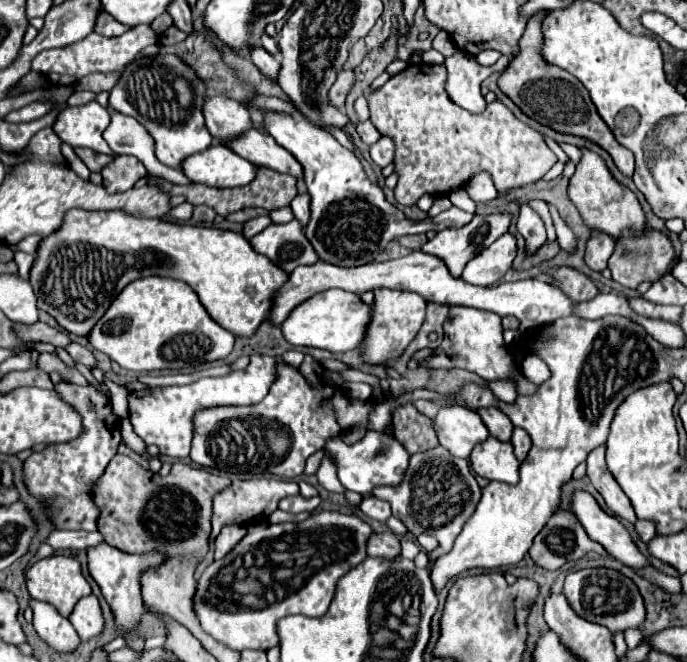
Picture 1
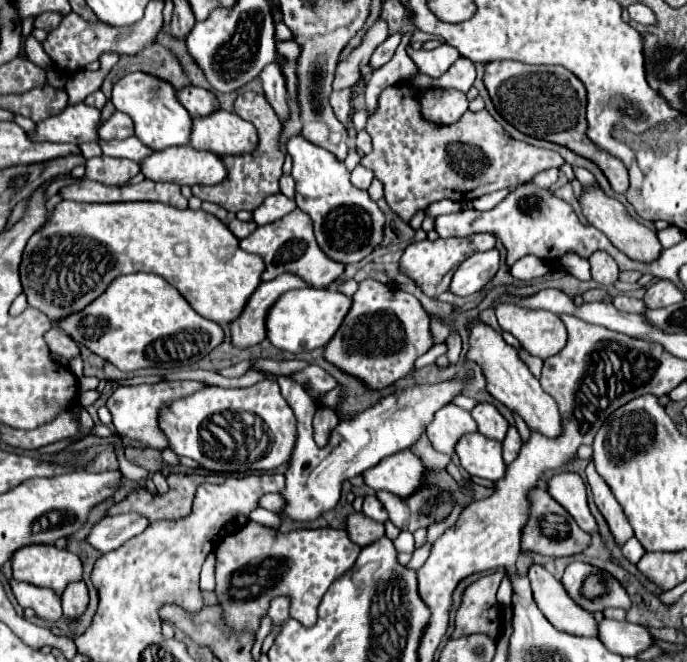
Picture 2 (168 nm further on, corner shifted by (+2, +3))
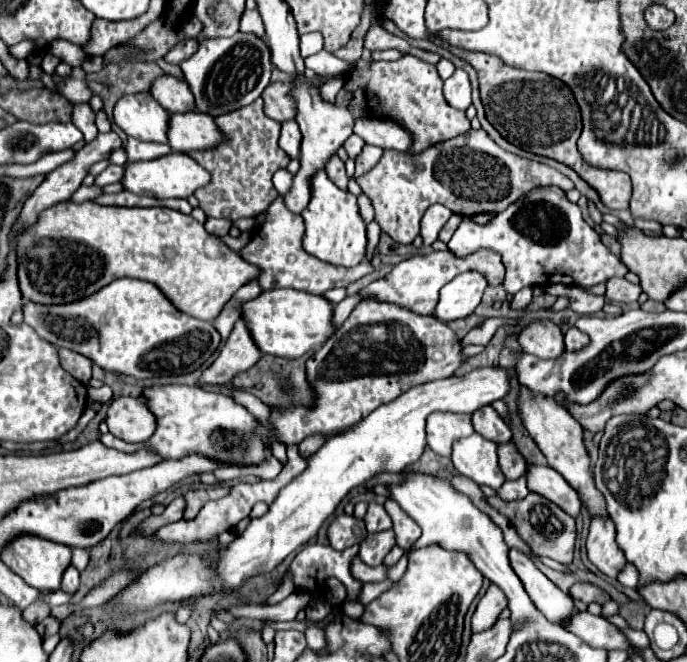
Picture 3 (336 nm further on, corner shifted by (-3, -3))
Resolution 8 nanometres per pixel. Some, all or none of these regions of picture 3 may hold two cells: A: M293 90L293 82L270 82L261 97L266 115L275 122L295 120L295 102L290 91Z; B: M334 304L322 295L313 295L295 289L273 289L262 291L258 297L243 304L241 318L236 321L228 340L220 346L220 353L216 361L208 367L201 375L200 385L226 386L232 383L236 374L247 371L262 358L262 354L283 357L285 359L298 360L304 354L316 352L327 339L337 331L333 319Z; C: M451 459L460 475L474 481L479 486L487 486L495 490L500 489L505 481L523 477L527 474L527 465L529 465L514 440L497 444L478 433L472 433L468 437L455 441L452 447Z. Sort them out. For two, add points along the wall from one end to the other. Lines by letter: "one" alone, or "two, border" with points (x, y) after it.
A: one
B: two, border (241, 318), (245, 320), (253, 341), (263, 353)
C: two, border (497, 444), (498, 466), (506, 480)

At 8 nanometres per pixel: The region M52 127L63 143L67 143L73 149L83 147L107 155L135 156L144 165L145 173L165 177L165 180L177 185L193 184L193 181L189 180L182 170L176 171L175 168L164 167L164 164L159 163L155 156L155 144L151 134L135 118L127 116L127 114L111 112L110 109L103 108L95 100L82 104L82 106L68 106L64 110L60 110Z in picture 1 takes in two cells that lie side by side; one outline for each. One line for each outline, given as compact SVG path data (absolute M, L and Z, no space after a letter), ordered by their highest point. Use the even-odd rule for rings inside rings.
M92 100L82 106L68 106L60 110L52 127L63 143L73 149L90 148L94 152L114 155L103 138L103 131L110 123L110 113L110 109Z
M112 111L110 123L103 131L103 138L114 155L135 156L144 165L145 173L165 177L173 184L193 184L182 170L164 167L155 156L155 144L151 134L135 118Z

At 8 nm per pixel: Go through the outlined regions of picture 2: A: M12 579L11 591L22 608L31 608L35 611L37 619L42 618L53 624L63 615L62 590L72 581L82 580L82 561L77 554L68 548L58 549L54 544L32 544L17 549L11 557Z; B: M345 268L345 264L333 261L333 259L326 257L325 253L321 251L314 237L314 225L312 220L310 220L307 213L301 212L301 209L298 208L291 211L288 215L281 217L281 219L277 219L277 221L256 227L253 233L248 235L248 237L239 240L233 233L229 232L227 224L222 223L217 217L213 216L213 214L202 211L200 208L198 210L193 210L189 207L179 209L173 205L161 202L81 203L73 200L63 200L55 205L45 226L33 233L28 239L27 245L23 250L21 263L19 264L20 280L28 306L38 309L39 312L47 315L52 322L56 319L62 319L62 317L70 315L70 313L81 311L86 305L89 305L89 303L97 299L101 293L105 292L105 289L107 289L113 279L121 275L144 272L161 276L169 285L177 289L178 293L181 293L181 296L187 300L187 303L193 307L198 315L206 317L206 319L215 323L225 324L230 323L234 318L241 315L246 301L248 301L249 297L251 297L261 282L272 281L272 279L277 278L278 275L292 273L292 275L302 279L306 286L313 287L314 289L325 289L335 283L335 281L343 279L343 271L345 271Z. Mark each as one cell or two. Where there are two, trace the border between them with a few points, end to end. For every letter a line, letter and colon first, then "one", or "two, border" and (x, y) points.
A: two, border (13, 578), (25, 580), (37, 586), (48, 587), (60, 596)
B: two, border (239, 240), (238, 245), (241, 248), (261, 257), (264, 264), (260, 275), (262, 281)

